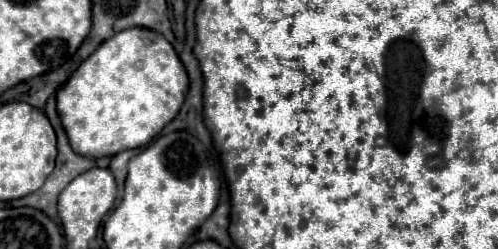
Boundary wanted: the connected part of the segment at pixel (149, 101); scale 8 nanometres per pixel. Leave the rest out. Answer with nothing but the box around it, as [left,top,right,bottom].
[56,27,189,157]

